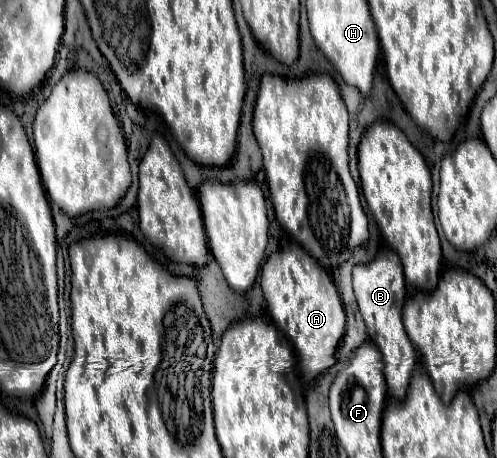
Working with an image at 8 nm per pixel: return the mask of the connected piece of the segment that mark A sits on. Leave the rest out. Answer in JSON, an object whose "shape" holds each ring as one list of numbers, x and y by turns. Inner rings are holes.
{"shape":[[292,243,274,253,262,267,262,291,270,317,284,331,296,349,298,369,306,379,314,379,336,363,336,347,344,337,346,317,338,291,328,273,300,245]]}

